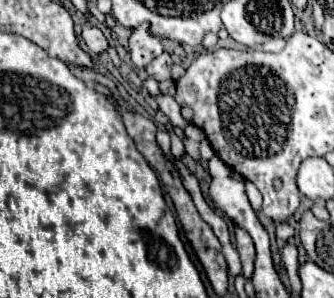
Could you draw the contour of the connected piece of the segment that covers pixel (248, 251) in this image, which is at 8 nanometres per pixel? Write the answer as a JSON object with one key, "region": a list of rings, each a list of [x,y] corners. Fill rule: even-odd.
{"region":[[[234,225],[234,239],[236,239],[236,251],[240,255],[240,261],[242,261],[242,273],[244,277],[252,277],[252,265],[254,265],[254,243],[252,243],[252,237],[248,235],[246,229]]]}

